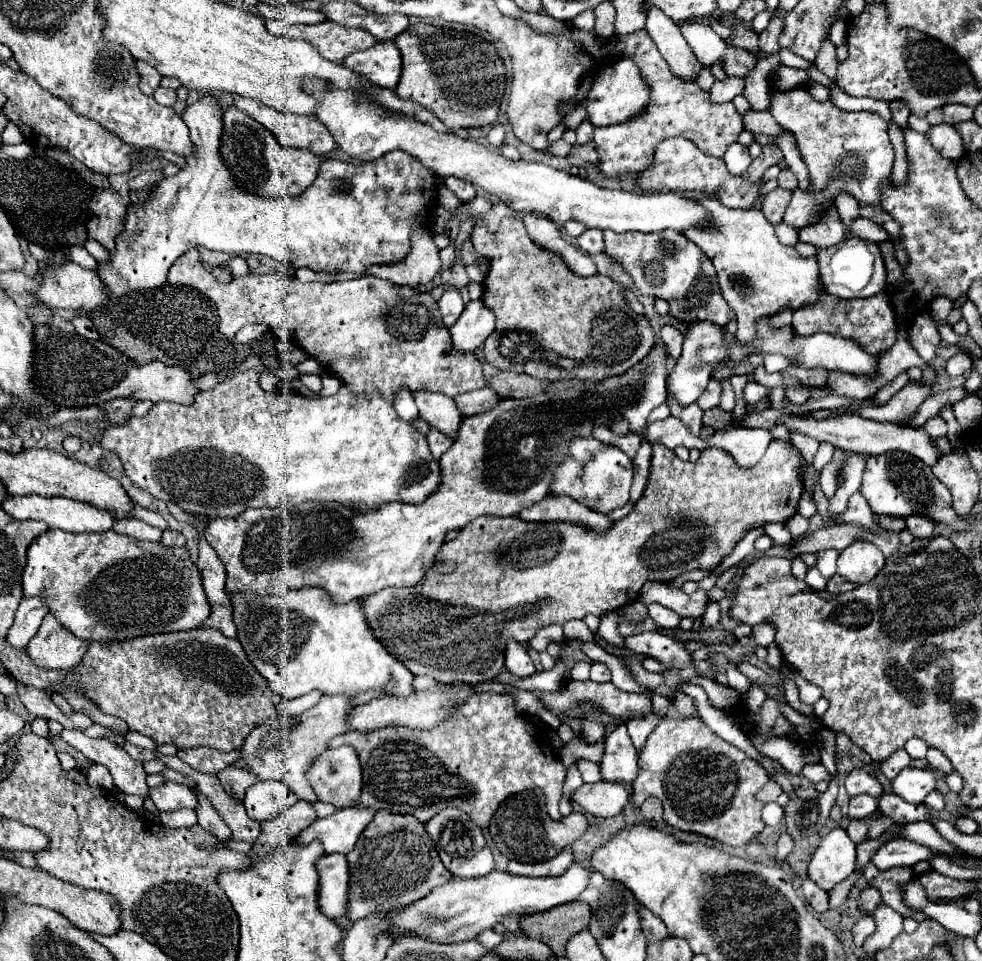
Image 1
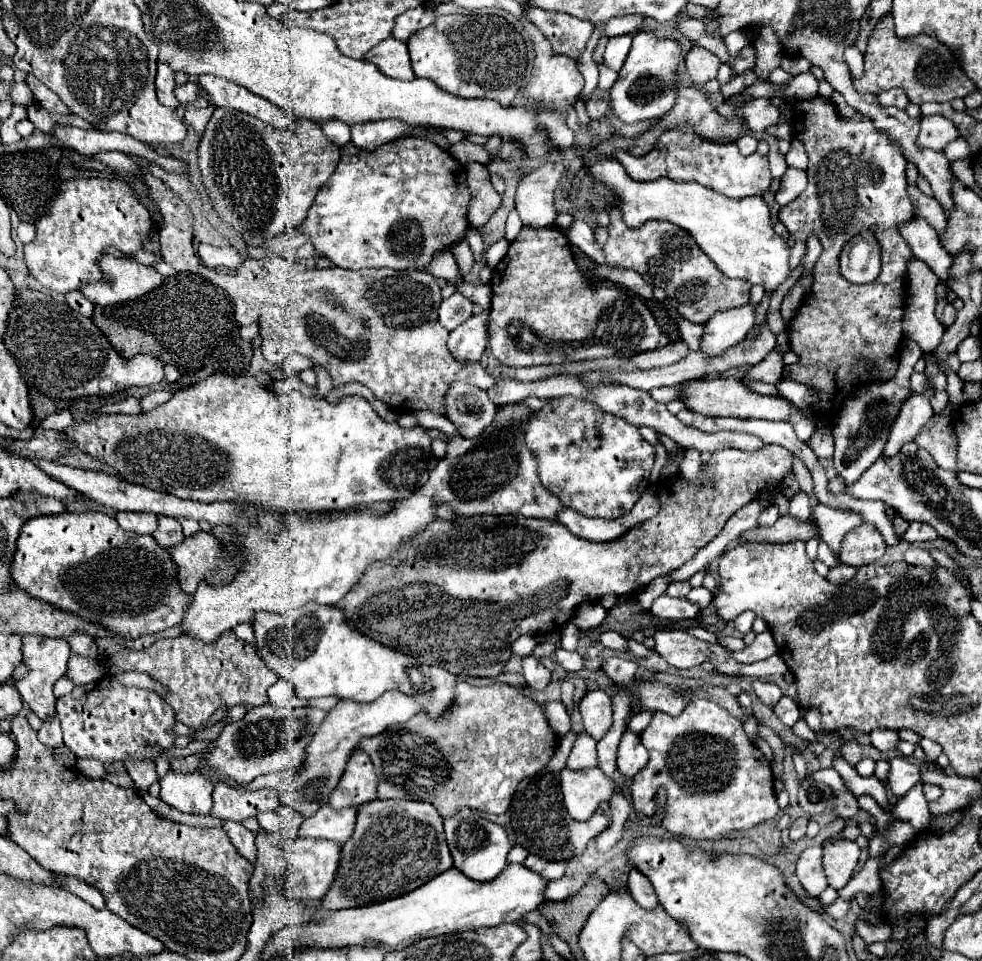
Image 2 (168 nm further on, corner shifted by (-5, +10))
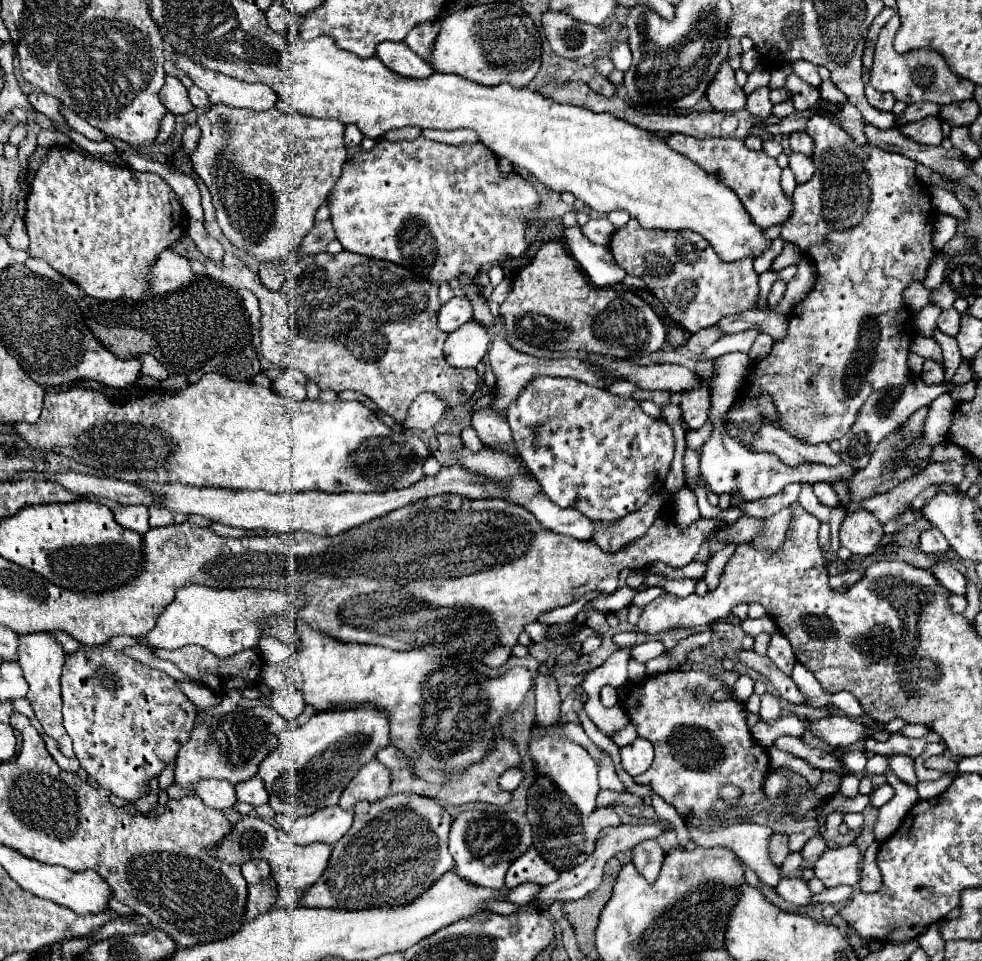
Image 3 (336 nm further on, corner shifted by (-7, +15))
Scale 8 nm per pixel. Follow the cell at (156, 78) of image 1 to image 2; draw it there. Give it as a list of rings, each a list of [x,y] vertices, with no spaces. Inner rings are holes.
[[[158,62],[158,74],[156,74],[156,94],[158,100],[164,106],[170,108],[178,108],[180,102],[174,96],[174,70],[170,66],[166,66],[166,62]]]

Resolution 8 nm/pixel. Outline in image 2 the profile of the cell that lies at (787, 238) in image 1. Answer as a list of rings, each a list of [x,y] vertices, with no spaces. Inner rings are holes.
[[[796,241],[790,250],[790,272],[792,272],[799,265],[805,253],[805,243],[801,241]]]

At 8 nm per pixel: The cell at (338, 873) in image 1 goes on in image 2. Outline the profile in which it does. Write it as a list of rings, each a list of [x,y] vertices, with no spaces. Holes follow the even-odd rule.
[[[294,838],[284,844],[286,858],[286,894],[290,898],[308,898],[314,902],[322,902],[326,890],[330,890],[334,882],[334,874],[338,872],[338,862],[342,854],[342,844],[330,840],[314,840],[314,838]]]

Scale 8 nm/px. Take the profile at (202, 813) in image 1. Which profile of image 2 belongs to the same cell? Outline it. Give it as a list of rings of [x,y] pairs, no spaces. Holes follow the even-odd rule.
[[[224,820],[222,822],[222,830],[228,834],[230,842],[236,846],[236,850],[250,862],[254,862],[256,858],[256,844],[254,844],[254,836],[250,830],[246,830],[240,822],[230,822]]]

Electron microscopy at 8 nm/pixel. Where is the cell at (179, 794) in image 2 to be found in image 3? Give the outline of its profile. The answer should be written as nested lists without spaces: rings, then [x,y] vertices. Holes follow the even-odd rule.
[[[204,779],[196,785],[196,795],[214,809],[230,809],[236,803],[236,791],[230,781],[216,781],[216,779]]]

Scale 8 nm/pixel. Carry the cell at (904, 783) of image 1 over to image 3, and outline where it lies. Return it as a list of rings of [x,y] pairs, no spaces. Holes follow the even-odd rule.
[[[894,755],[888,759],[890,769],[906,783],[918,783],[916,773],[914,773],[914,759],[906,757],[906,755]]]

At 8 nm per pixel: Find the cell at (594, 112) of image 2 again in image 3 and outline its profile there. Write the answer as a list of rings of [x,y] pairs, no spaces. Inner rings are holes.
[[[600,75],[598,77],[592,77],[588,81],[588,85],[590,85],[592,91],[596,91],[596,93],[600,93],[604,97],[612,97],[614,95],[614,85],[606,77],[600,77]]]

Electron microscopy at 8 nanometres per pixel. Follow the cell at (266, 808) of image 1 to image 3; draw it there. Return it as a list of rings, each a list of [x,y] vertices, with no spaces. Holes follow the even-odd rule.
[[[252,777],[250,781],[242,781],[240,785],[236,785],[236,795],[238,795],[238,801],[250,803],[254,807],[268,803],[268,793],[260,777]]]

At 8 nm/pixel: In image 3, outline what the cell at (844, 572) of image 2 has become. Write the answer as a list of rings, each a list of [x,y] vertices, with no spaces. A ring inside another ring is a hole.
[[[846,571],[842,575],[834,575],[830,577],[830,587],[834,591],[848,591],[856,581],[862,579],[862,573],[860,571]]]

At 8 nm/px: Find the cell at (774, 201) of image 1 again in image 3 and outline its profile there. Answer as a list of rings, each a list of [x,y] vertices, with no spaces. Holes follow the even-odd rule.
[[[792,153],[792,155],[790,155],[790,169],[794,171],[798,183],[806,183],[806,181],[814,175],[812,157],[802,155],[802,153]]]

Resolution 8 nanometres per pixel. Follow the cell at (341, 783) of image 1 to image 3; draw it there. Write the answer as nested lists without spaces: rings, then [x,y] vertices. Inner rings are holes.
[[[370,761],[360,769],[360,773],[348,783],[340,797],[342,809],[352,809],[358,801],[380,801],[390,795],[390,771],[378,763]]]

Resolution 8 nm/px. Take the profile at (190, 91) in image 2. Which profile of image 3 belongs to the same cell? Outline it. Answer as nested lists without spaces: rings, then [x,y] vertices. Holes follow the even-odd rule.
[[[194,85],[188,93],[190,93],[190,101],[194,103],[194,107],[196,107],[196,109],[208,109],[208,107],[212,105],[212,103],[208,101],[208,95],[206,95],[200,87],[196,87],[196,85]]]

